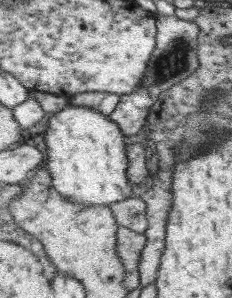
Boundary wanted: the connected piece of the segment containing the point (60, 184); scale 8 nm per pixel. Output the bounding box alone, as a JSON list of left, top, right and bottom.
[44,103,137,205]

